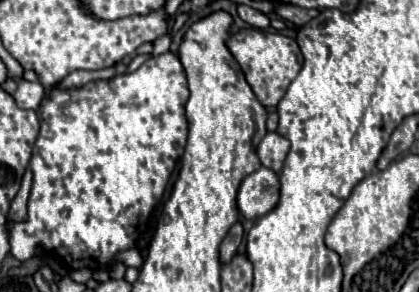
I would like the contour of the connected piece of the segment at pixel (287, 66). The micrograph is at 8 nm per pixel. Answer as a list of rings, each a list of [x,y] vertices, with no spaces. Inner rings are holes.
[[[242,28],[226,40],[228,50],[240,64],[246,82],[250,84],[254,96],[260,100],[262,106],[272,108],[280,102],[280,98],[286,94],[286,88],[296,78],[296,74],[302,68],[302,54],[296,44],[296,40],[276,34],[276,32],[264,32],[256,28]]]

